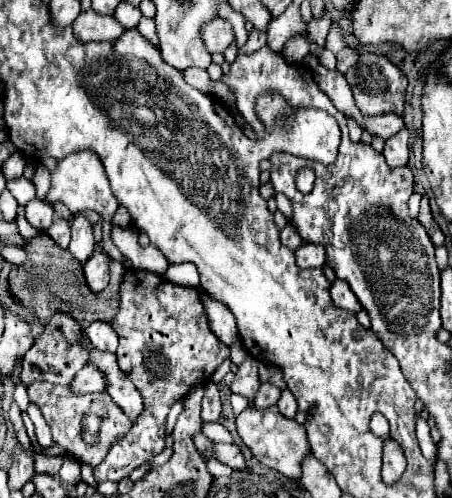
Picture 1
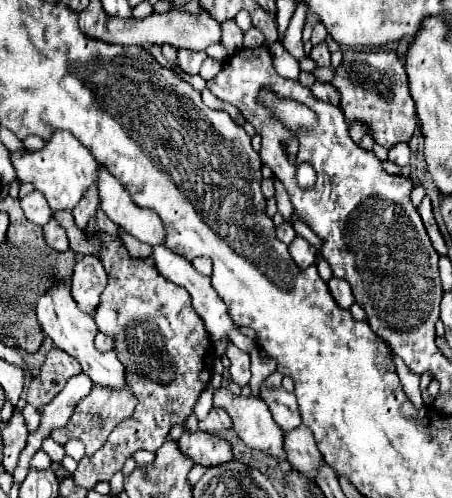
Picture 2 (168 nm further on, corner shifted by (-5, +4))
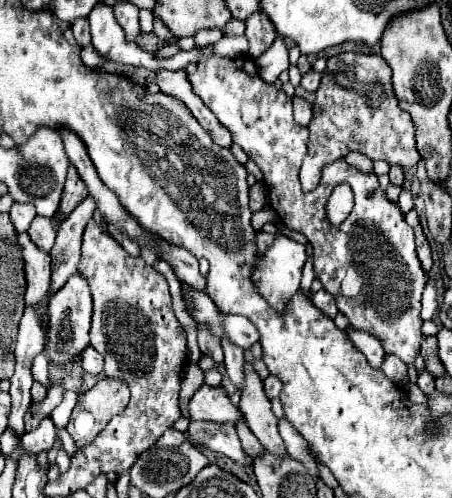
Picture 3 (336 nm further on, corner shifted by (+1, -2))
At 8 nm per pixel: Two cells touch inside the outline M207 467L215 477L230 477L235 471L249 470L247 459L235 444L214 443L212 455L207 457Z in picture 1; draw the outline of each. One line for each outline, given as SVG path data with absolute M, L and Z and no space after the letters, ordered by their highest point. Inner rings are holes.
M214 443L214 450L212 450L211 457L218 459L218 461L235 469L235 471L249 470L246 456L244 456L238 445Z
M211 456L207 457L207 467L210 473L213 473L215 477L230 477L230 474L235 472L235 469L228 467L228 465L225 465L224 463L218 461L218 459L214 459Z

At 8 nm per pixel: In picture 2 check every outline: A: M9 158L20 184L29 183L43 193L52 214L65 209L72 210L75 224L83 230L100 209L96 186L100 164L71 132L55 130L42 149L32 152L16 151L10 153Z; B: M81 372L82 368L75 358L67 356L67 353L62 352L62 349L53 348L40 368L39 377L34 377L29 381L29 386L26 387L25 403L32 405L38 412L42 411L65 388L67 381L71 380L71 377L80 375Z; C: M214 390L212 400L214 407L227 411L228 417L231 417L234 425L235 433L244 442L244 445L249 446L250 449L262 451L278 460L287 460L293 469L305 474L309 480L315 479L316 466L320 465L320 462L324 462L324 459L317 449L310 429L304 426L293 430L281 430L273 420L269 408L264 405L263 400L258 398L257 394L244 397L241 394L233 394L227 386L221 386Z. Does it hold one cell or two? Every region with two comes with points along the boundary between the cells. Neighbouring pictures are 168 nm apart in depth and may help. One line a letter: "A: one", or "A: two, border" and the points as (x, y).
A: two, border (95, 184), (91, 184), (84, 191), (72, 207), (72, 210)
B: one
C: two, border (285, 431), (282, 435), (282, 449), (287, 459)

